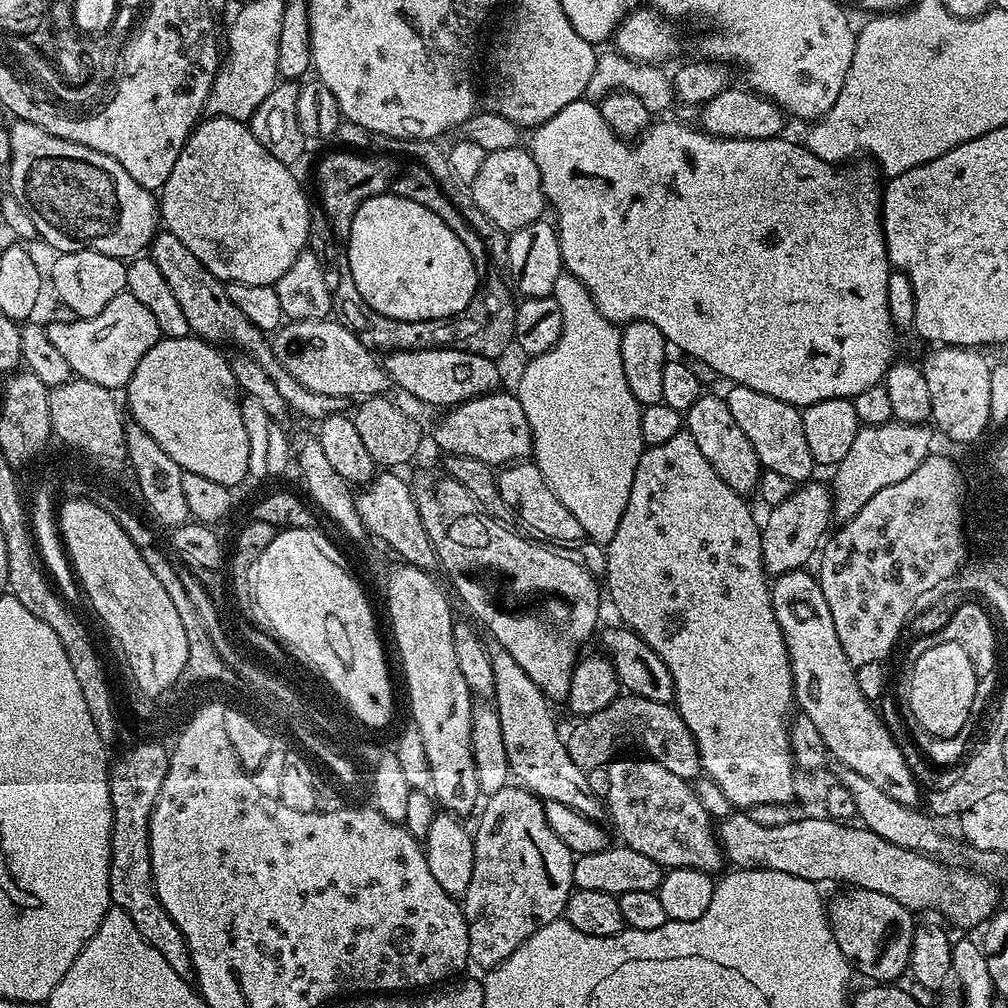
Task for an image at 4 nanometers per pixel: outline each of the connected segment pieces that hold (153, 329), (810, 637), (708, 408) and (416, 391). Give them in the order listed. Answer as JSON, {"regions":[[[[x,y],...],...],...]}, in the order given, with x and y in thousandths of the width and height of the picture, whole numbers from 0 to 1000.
{"regions":[[[[125,288],[116,292],[113,300],[109,300],[109,304],[105,304],[105,308],[101,308],[101,312],[94,315],[78,316],[75,319],[51,318],[47,327],[50,339],[62,350],[62,355],[69,359],[72,370],[78,376],[97,379],[97,383],[112,387],[122,386],[129,379],[137,359],[141,359],[141,355],[161,335],[157,319],[153,319],[153,312],[149,312],[149,308],[145,308],[145,304],[141,304],[141,300],[137,300],[137,296],[133,296]]],[[[793,563],[769,572],[764,582],[768,613],[772,613],[784,653],[786,685],[793,705],[808,716],[822,747],[828,753],[830,750],[836,761],[851,764],[855,772],[863,772],[863,776],[867,776],[871,784],[883,788],[887,796],[912,799],[915,786],[913,790],[910,767],[900,758],[866,695],[851,685],[849,664],[843,653],[839,653],[835,637],[831,637],[831,625],[827,625],[827,612],[823,610],[823,601],[819,598],[819,589],[815,589],[813,574],[807,568],[805,571],[802,565]]],[[[696,391],[681,410],[681,428],[687,432],[688,438],[692,438],[692,446],[696,446],[700,458],[708,462],[712,474],[716,474],[716,478],[720,478],[724,486],[735,490],[751,487],[756,467],[754,455],[748,442],[744,442],[744,435],[740,435],[740,431],[736,431],[732,424],[732,419],[728,419],[728,411],[724,411],[721,396],[717,392]]],[[[424,345],[423,347],[399,347],[387,349],[380,354],[379,365],[384,369],[386,378],[393,381],[401,389],[406,389],[413,397],[421,401],[434,401],[437,407],[443,407],[460,397],[469,397],[471,393],[480,393],[484,389],[491,389],[497,384],[496,369],[493,358],[482,355],[478,351],[466,351],[462,347],[449,345]]]]}

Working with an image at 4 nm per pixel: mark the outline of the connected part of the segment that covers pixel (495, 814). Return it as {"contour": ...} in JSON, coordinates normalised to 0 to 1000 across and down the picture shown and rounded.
{"contour":[[[501,780],[498,784],[487,787],[479,795],[478,801],[475,803],[474,811],[476,810],[476,814],[473,815],[472,821],[470,820],[468,831],[468,838],[470,839],[470,867],[466,867],[466,879],[462,879],[462,887],[458,891],[458,900],[462,911],[462,923],[464,924],[465,953],[469,957],[472,955],[474,959],[480,960],[479,962],[493,960],[498,953],[506,950],[506,946],[510,946],[510,942],[514,942],[514,938],[518,938],[518,935],[522,935],[522,931],[526,931],[526,927],[538,923],[538,919],[542,919],[546,915],[557,912],[562,895],[569,884],[567,875],[569,871],[569,846],[563,842],[562,835],[558,835],[558,831],[554,831],[554,827],[550,827],[550,823],[540,807],[540,800],[541,795],[537,794],[529,786],[524,785],[523,782],[519,780]]]}

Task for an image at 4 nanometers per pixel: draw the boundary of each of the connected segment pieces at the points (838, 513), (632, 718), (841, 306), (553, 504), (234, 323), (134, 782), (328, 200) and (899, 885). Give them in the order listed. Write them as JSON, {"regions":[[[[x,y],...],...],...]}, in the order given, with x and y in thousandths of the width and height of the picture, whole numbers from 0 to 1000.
{"regions":[[[[886,419],[875,423],[854,424],[846,440],[843,441],[843,447],[839,450],[839,454],[835,454],[835,458],[831,458],[827,462],[826,468],[829,469],[826,470],[825,476],[823,475],[824,515],[836,518],[847,514],[847,510],[851,510],[851,506],[855,506],[855,502],[859,502],[859,498],[863,498],[863,494],[867,494],[867,490],[871,490],[871,486],[879,486],[879,482],[887,482],[887,478],[895,478],[895,474],[907,470],[907,466],[911,466],[911,462],[915,462],[915,458],[926,447],[925,433],[927,434],[926,426],[917,421]]],[[[617,688],[605,700],[599,701],[592,708],[574,713],[571,718],[565,728],[563,727],[561,738],[569,760],[573,760],[581,767],[605,758],[614,747],[613,740],[619,730],[627,731],[641,744],[640,749],[644,753],[651,754],[660,760],[661,764],[668,765],[679,774],[685,776],[691,769],[695,769],[691,737],[688,736],[688,729],[677,714],[675,706],[668,699],[631,689]]],[[[576,97],[527,128],[525,135],[528,136],[522,140],[522,146],[538,173],[540,197],[547,209],[548,206],[552,209],[552,235],[562,269],[579,281],[595,311],[608,321],[618,323],[626,317],[649,319],[664,342],[668,346],[676,345],[680,354],[694,355],[706,363],[714,375],[744,383],[744,387],[764,391],[764,395],[772,395],[789,405],[797,407],[812,399],[844,395],[874,380],[890,356],[891,325],[885,319],[880,303],[883,263],[875,221],[875,190],[865,184],[864,169],[824,163],[809,155],[797,142],[789,143],[779,137],[721,139],[688,127],[671,119],[651,121],[626,143],[610,135],[588,100]]],[[[513,458],[497,463],[492,468],[492,485],[498,498],[502,498],[502,502],[508,504],[511,515],[516,515],[525,524],[525,529],[533,528],[528,530],[552,542],[580,535],[577,522],[573,522],[569,510],[565,510],[565,506],[562,506],[562,502],[554,498],[554,490],[546,486],[542,474],[538,474],[538,466],[534,466],[532,459]]],[[[156,229],[151,236],[149,253],[153,264],[161,268],[161,276],[165,276],[173,296],[177,296],[177,304],[181,304],[181,313],[187,320],[188,330],[207,339],[217,339],[219,342],[231,341],[241,352],[250,353],[262,364],[264,371],[268,371],[272,383],[276,383],[276,391],[280,391],[283,402],[289,408],[291,405],[298,412],[307,413],[311,419],[319,418],[324,413],[331,412],[332,409],[342,408],[343,398],[340,393],[312,391],[312,387],[300,383],[300,379],[293,377],[281,365],[271,351],[264,331],[256,327],[252,319],[248,319],[248,315],[244,315],[244,312],[240,312],[240,308],[232,304],[232,300],[228,300],[223,279],[208,272],[208,268],[204,268],[204,264],[200,264],[200,260],[196,260],[196,256],[192,256],[192,252],[188,252],[188,248],[185,248],[185,244],[181,244],[181,240],[177,240],[177,236],[173,236],[171,230]]],[[[135,738],[127,742],[119,751],[110,755],[107,764],[107,783],[111,797],[111,830],[109,831],[109,887],[114,900],[125,903],[137,919],[137,927],[173,958],[175,965],[187,970],[191,967],[188,946],[181,923],[165,907],[161,895],[155,890],[155,880],[151,874],[149,855],[149,831],[147,820],[151,814],[151,805],[157,796],[161,776],[165,776],[168,743],[162,738]]],[[[329,151],[325,154],[323,154],[315,163],[315,167],[312,169],[312,175],[313,171],[313,179],[315,181],[315,190],[317,192],[317,200],[319,202],[319,206],[324,214],[324,216],[327,218],[329,222],[329,226],[332,230],[332,232],[337,235],[337,238],[343,238],[347,232],[347,224],[350,222],[350,216],[351,212],[355,208],[355,204],[359,202],[359,200],[365,198],[369,194],[375,194],[380,190],[386,189],[386,187],[392,182],[393,176],[396,174],[396,168],[397,163],[394,162],[391,158],[385,156],[385,155],[375,155],[373,157],[369,155],[361,155],[359,153],[353,153],[351,151]]],[[[738,804],[723,805],[723,810],[718,814],[713,814],[712,817],[712,836],[718,843],[721,856],[729,859],[731,862],[735,861],[759,861],[760,863],[772,863],[776,867],[788,867],[788,871],[800,871],[801,873],[809,873],[816,875],[816,873],[834,873],[837,879],[844,879],[845,881],[858,881],[859,883],[867,883],[871,887],[879,887],[879,891],[887,891],[887,895],[895,895],[895,899],[899,899],[906,906],[912,907],[917,905],[920,901],[926,901],[929,905],[934,905],[940,913],[945,913],[952,921],[968,921],[971,922],[989,904],[988,898],[988,881],[989,878],[985,876],[981,870],[974,868],[973,865],[965,865],[962,861],[949,859],[944,855],[934,855],[928,849],[917,849],[913,845],[907,843],[895,843],[895,839],[887,839],[887,835],[879,835],[879,831],[871,831],[871,827],[867,827],[861,821],[856,819],[848,819],[841,815],[830,815],[824,812],[816,812],[813,813],[812,811],[806,810],[803,813],[786,813],[783,817],[753,817],[749,813],[749,809],[743,808]]]]}

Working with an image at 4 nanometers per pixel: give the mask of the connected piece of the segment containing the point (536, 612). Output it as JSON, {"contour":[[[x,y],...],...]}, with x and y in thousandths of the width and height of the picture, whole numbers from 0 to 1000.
{"contour":[[[417,468],[413,476],[408,477],[408,482],[415,498],[415,510],[419,510],[419,522],[423,522],[423,534],[427,534],[431,542],[436,563],[440,563],[444,570],[443,578],[452,582],[461,601],[469,607],[467,610],[479,620],[482,627],[484,622],[483,630],[488,630],[487,634],[498,640],[506,653],[510,653],[510,657],[514,657],[514,661],[526,669],[528,676],[538,684],[545,695],[563,695],[567,666],[571,664],[573,654],[571,646],[575,639],[586,633],[595,615],[597,583],[591,580],[594,579],[592,572],[573,557],[562,554],[559,547],[543,539],[533,538],[523,531],[520,533],[507,528],[503,519],[491,516],[478,501],[470,498],[466,486],[462,486],[458,478],[439,475],[433,476],[429,468]]]}

